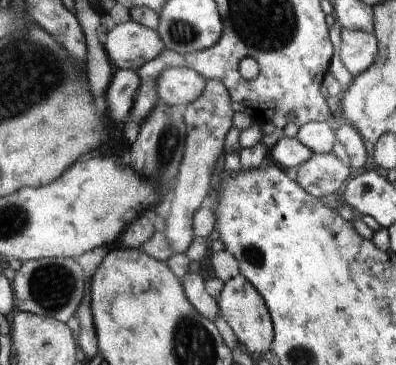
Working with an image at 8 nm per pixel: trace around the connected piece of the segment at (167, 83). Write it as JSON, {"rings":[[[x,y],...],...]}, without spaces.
{"rings":[[[172,67],[159,78],[159,101],[181,110],[195,102],[206,90],[207,83],[198,72],[189,68]]]}

